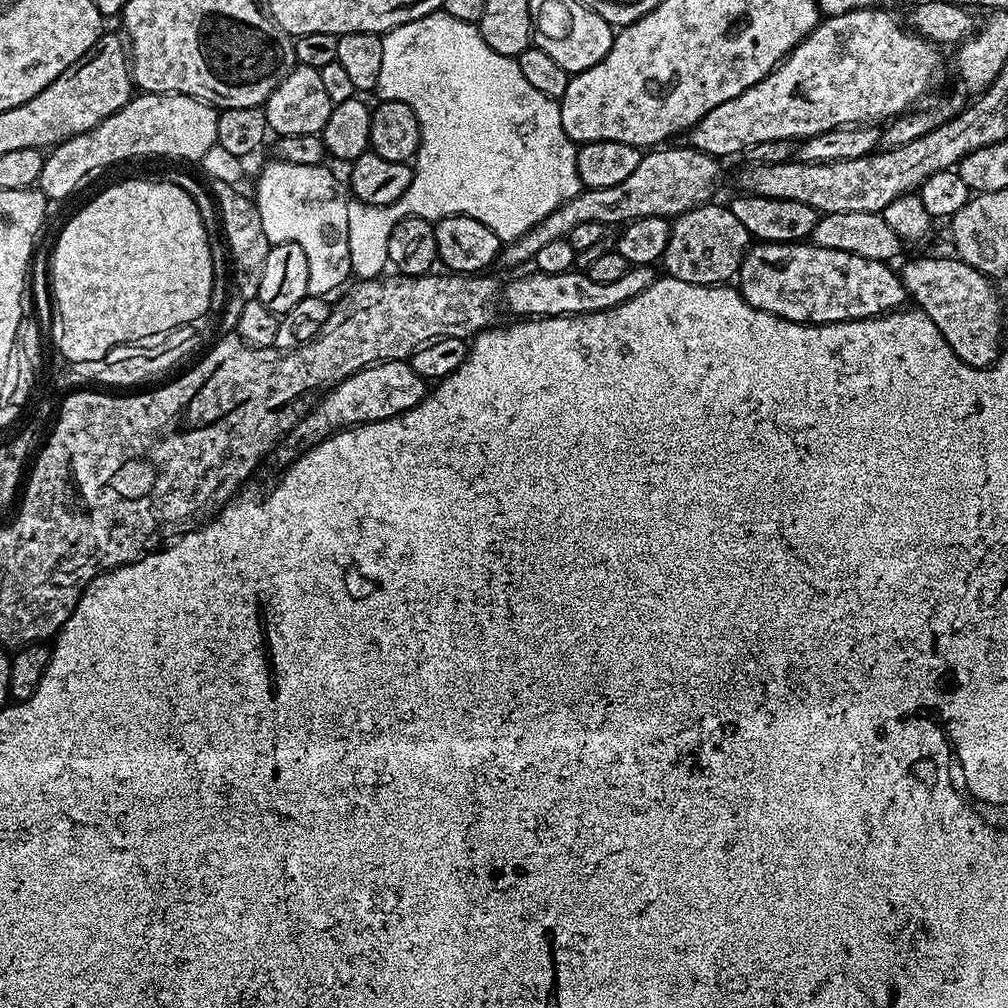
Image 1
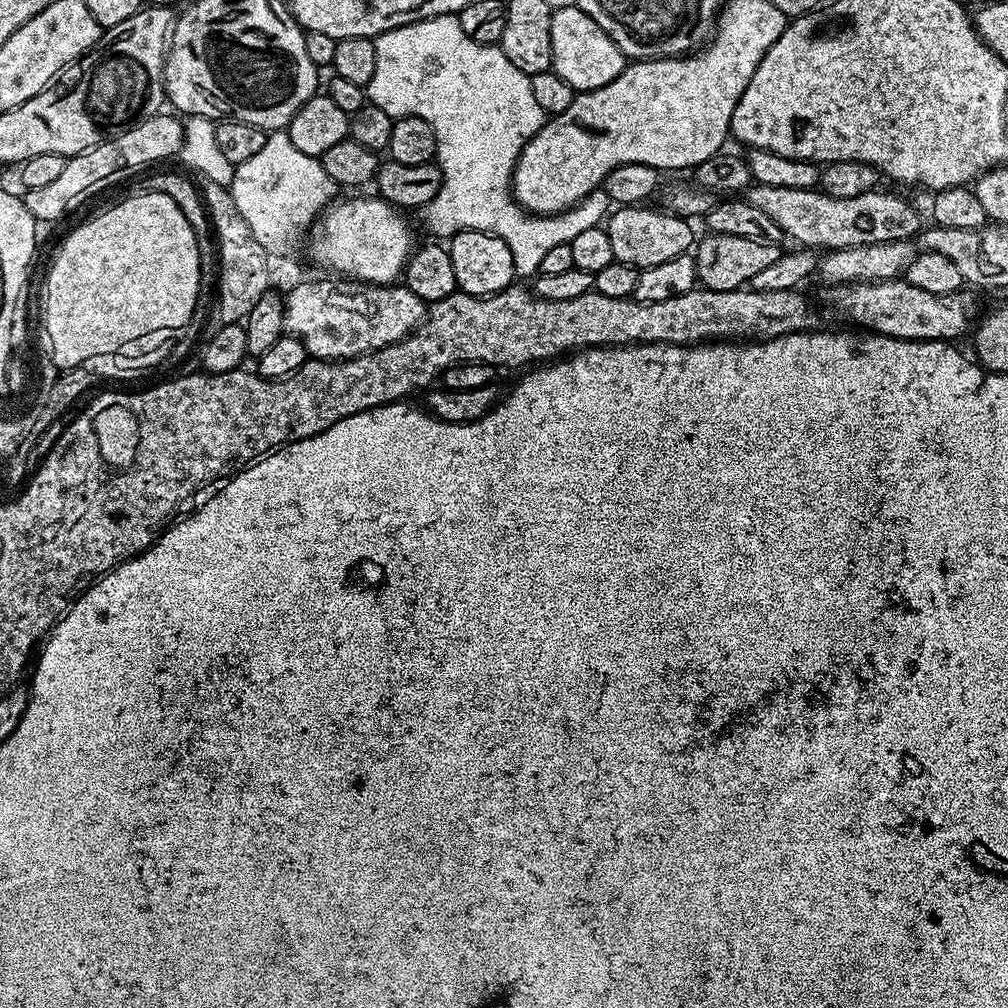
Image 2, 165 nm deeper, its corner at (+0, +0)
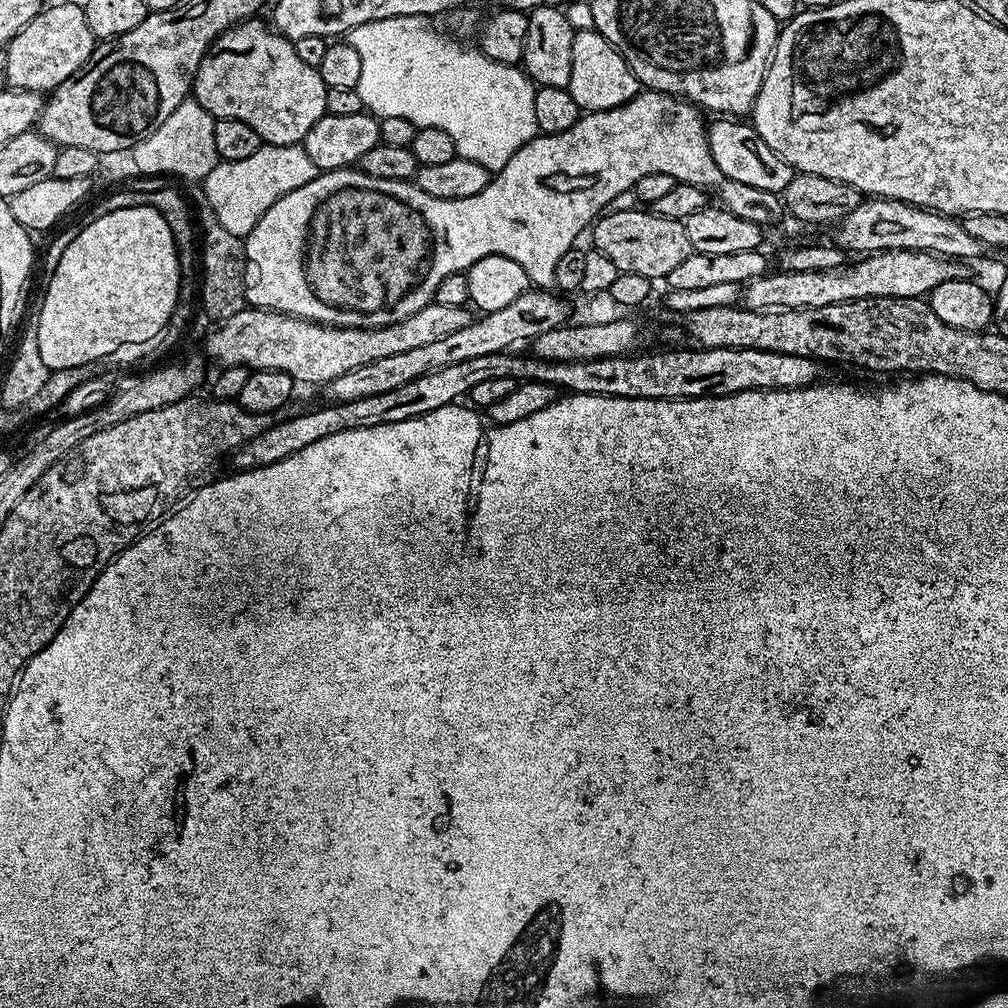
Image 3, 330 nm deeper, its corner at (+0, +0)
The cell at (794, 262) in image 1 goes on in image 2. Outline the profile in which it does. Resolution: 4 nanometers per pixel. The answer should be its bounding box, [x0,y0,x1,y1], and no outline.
[822,278,981,342]

